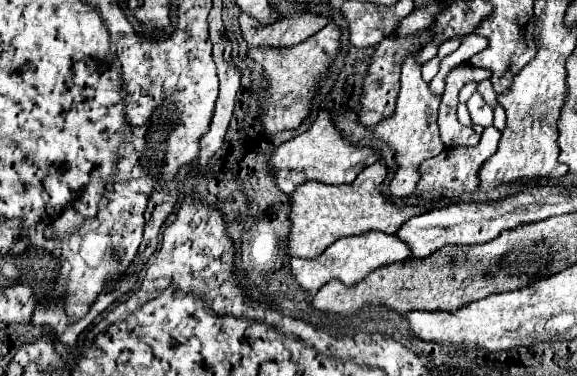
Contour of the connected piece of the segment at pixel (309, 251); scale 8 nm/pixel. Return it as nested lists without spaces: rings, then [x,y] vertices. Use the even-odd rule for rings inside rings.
[[[381,161],[366,167],[355,183],[327,185],[319,181],[307,181],[291,193],[289,203],[289,223],[291,231],[287,237],[287,255],[289,257],[319,257],[327,245],[341,237],[351,237],[369,231],[395,233],[395,229],[409,217],[421,215],[425,207],[397,207],[389,201],[385,193],[385,175],[387,169]]]

